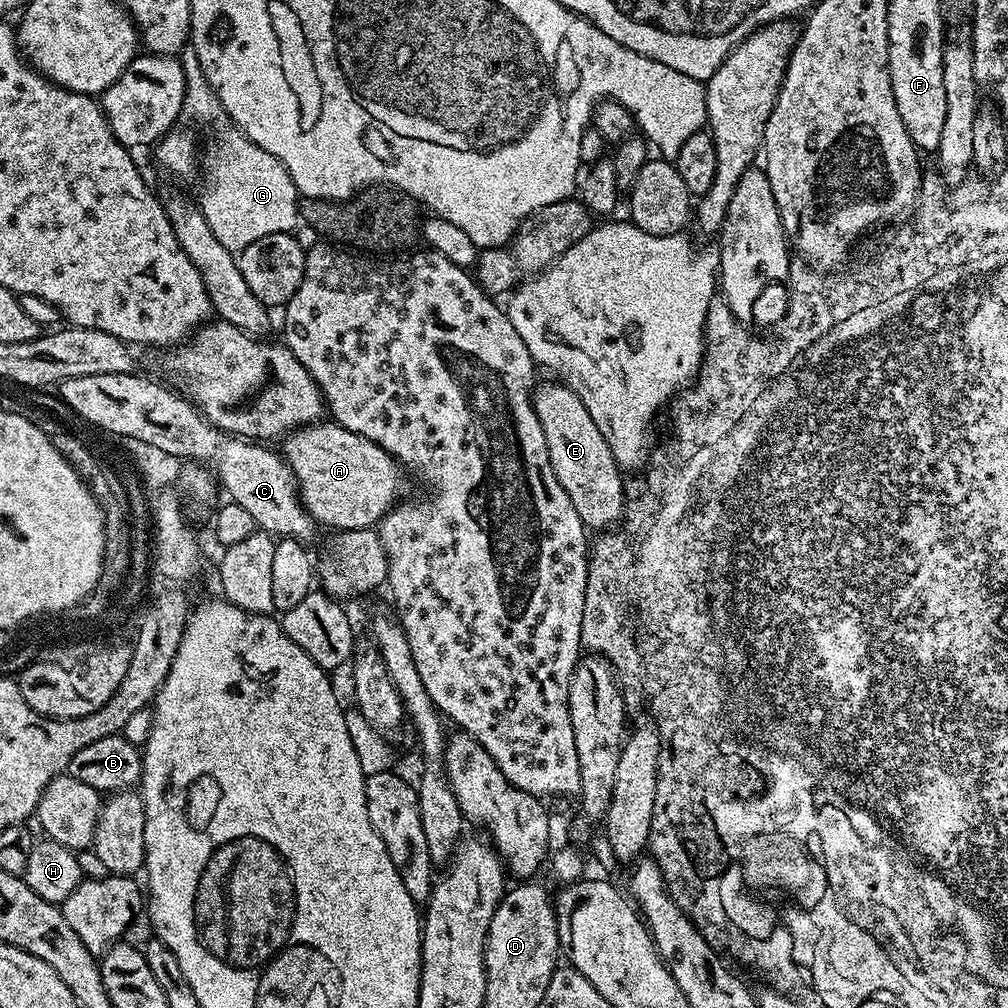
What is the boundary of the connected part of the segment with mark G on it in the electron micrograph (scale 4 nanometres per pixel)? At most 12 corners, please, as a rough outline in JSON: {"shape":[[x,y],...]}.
{"shape":[[198,58],[183,115],[212,128],[200,213],[233,254],[295,233],[286,166],[229,121]]}

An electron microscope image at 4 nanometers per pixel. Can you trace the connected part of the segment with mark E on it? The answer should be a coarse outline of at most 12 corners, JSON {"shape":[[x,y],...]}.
{"shape":[[567,384],[532,405],[550,466],[585,529],[626,507],[620,463]]}

